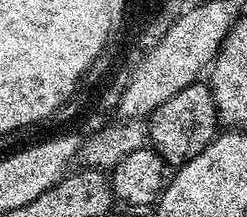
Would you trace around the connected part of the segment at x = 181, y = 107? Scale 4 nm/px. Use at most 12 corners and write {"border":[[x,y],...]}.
{"border":[[205,83],[183,87],[147,118],[148,144],[169,167],[218,132]]}

